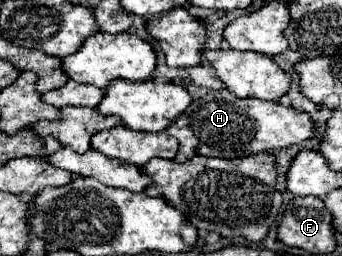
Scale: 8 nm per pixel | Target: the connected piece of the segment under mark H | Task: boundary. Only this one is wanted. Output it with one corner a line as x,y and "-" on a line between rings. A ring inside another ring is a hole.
221,88
205,94
205,100
193,100
191,106
167,128
169,136
179,140
177,162
193,156
243,158
257,152
283,150
315,136
313,120
305,110
283,106
279,102
263,102
257,98
237,98

